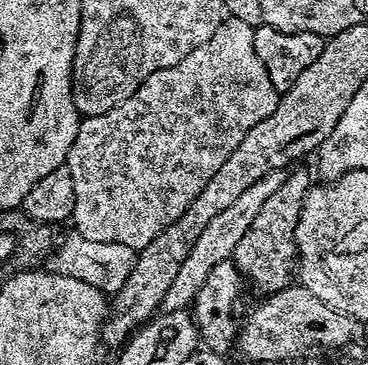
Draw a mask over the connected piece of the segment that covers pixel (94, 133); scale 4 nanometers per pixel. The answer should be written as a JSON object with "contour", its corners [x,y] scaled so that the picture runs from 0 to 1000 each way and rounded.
{"contour":[[[628,44],[611,47],[609,58],[592,66],[592,77],[582,77],[582,99],[571,99],[571,110],[560,110],[560,121],[538,121],[538,132],[527,132],[527,142],[516,142],[516,153],[484,164],[484,175],[473,175],[462,186],[440,186],[429,197],[397,208],[397,219],[375,241],[375,252],[364,252],[364,263],[332,274],[332,285],[299,296],[299,307],[245,312],[220,332],[212,373],[201,373],[201,395],[190,395],[179,447],[190,482],[201,493],[201,581],[190,608],[193,616],[207,616],[198,619],[204,638],[234,647],[234,658],[277,658],[277,668],[342,668],[361,679],[386,679],[397,668],[408,668],[408,658],[418,658],[418,647],[429,647],[454,619],[473,614],[473,603],[484,603],[484,592],[495,592],[495,581],[505,581],[505,570],[516,570],[516,559],[533,545],[538,526],[549,526],[549,515],[560,515],[571,482],[582,482],[582,471],[592,471],[592,460],[603,460],[614,427],[625,427],[625,416],[636,416],[636,405],[647,405],[647,395],[658,395],[658,373],[668,373],[668,362],[679,362],[679,351],[690,351],[690,340],[701,340],[701,329],[723,329],[723,318],[734,318],[734,307],[745,307],[758,271],[761,258],[745,241],[745,230],[734,230],[734,208],[723,208],[723,186],[712,175],[712,164],[701,164],[701,142],[690,142],[690,74],[668,66],[668,55],[647,55]]]}

